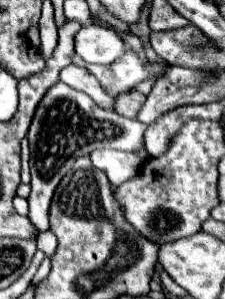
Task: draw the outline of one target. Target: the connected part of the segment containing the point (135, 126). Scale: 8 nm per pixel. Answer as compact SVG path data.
M62 81L56 83L44 95L44 99L40 101L40 105L36 109L36 115L32 119L30 131L28 131L28 139L30 139L30 173L32 173L32 183L30 183L32 185L32 193L28 197L28 205L30 205L28 219L32 219L32 225L34 225L36 233L42 233L42 231L48 229L48 213L50 213L52 195L54 195L60 179L72 169L74 161L80 155L90 153L94 149L104 149L104 147L118 149L118 151L136 151L136 149L140 149L144 145L144 131L146 131L146 125L140 123L138 119L128 119L128 117L122 117L118 113L104 111L86 93L72 89Z

